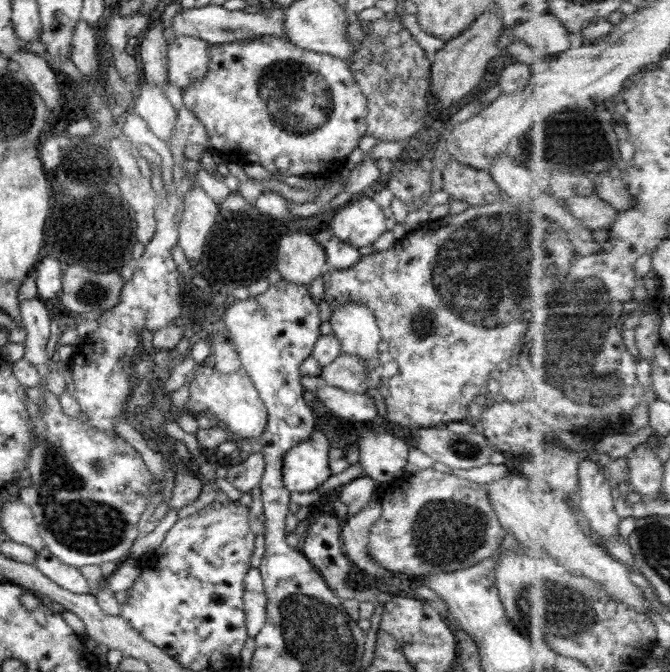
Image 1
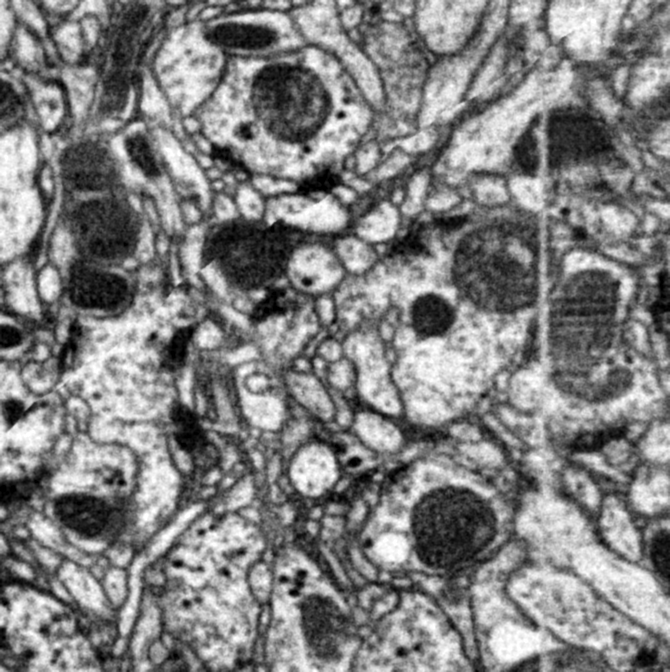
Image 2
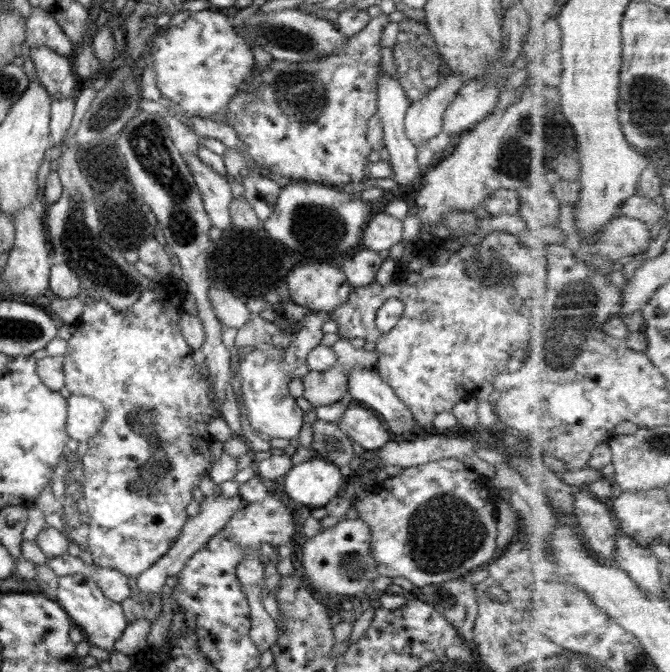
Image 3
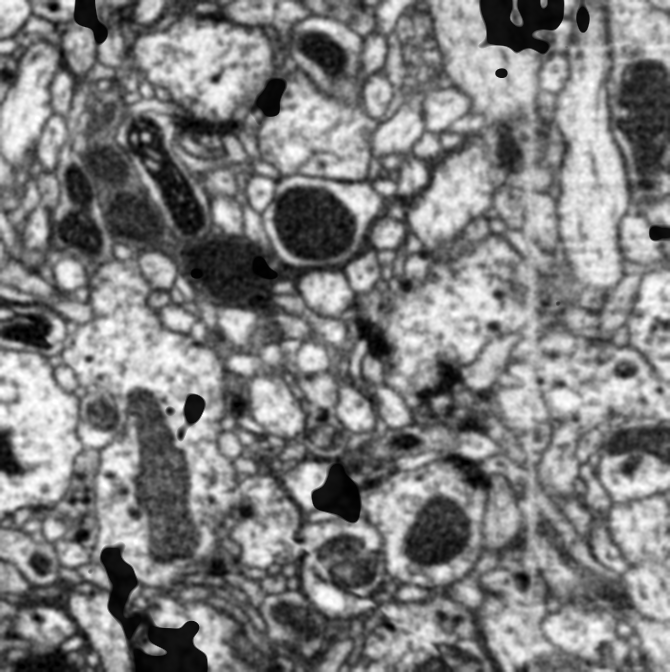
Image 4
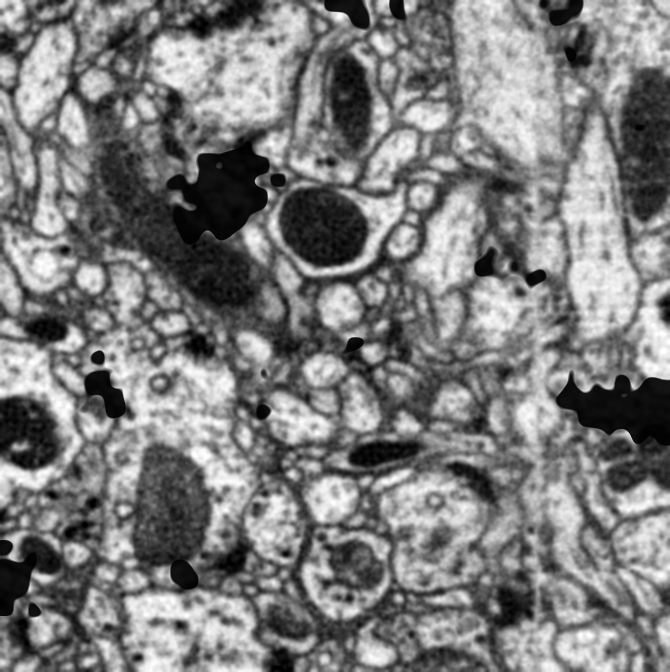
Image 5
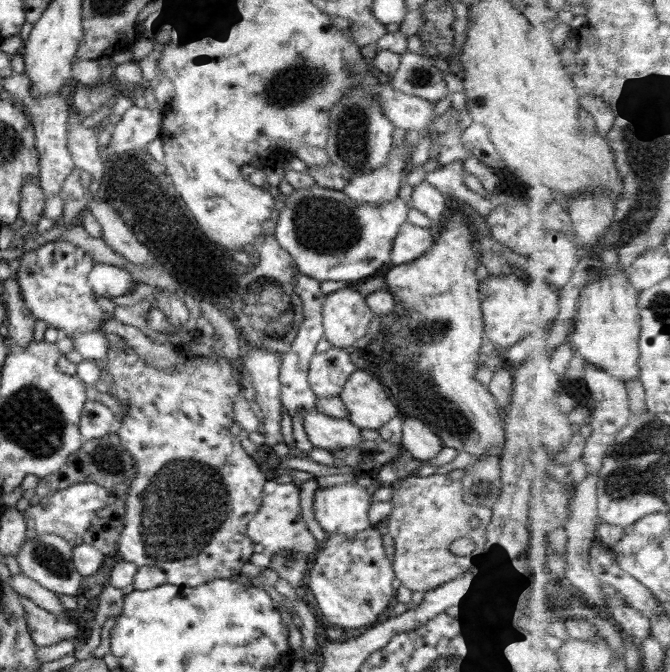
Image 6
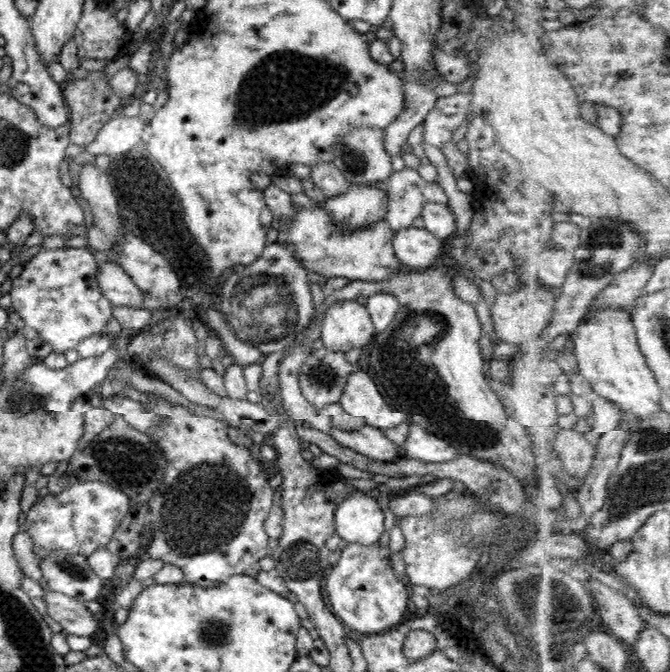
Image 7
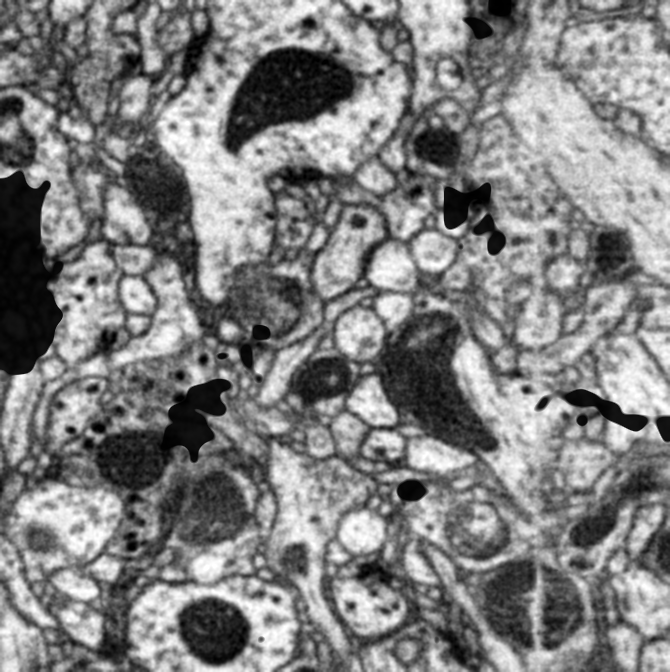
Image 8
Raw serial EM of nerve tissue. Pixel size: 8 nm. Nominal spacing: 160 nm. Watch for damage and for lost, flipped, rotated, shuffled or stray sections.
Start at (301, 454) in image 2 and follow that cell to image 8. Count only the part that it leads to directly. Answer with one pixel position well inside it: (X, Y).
(360, 532)

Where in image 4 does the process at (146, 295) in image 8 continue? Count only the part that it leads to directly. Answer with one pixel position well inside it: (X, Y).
(68, 275)

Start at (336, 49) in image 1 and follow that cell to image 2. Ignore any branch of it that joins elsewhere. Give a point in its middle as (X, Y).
(319, 22)

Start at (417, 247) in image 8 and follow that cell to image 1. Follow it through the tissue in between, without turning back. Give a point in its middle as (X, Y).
(359, 224)

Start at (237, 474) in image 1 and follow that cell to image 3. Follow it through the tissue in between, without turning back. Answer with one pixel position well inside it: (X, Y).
(214, 512)

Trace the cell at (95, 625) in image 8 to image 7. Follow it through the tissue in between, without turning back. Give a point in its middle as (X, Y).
(73, 616)

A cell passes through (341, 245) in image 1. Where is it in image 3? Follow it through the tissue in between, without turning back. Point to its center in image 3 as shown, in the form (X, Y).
(359, 268)

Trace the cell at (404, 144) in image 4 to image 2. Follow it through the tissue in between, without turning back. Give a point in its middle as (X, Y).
(443, 94)

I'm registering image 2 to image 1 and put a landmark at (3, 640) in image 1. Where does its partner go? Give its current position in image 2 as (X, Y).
(9, 635)

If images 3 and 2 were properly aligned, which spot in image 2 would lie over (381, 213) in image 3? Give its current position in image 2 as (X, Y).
(387, 208)

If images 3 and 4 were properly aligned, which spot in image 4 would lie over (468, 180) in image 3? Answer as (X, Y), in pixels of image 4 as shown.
(462, 175)

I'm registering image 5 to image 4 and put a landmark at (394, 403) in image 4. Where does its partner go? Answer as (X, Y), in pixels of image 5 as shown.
(400, 408)

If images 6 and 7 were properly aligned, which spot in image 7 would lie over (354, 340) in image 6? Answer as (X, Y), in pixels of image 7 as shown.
(347, 340)

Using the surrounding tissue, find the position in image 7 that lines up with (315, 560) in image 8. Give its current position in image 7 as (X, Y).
(322, 560)

